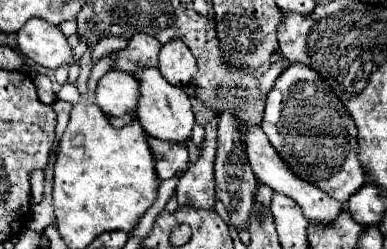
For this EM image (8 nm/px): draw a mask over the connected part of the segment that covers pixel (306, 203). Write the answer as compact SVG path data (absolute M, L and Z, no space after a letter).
M241 123L241 127L245 127L245 141L247 141L247 157L249 157L249 163L251 163L251 169L257 177L259 183L265 183L269 185L271 189L275 191L281 191L283 195L291 197L301 209L303 209L303 215L311 221L311 223L321 223L321 225L327 225L331 223L341 211L343 211L343 205L339 201L335 201L333 197L325 195L323 191L319 191L317 187L313 187L311 183L299 179L297 175L293 175L289 171L289 167L279 159L277 151L273 149L273 145L269 143L269 139L265 137L265 133L261 131L261 127L249 127L247 123Z

